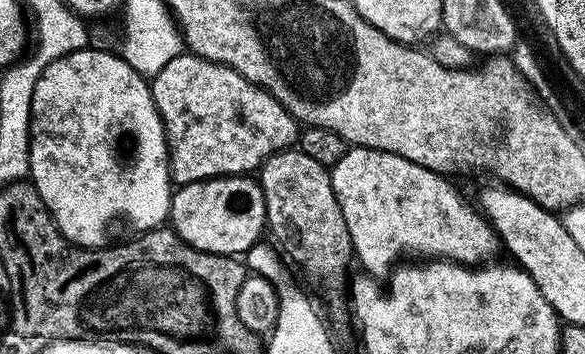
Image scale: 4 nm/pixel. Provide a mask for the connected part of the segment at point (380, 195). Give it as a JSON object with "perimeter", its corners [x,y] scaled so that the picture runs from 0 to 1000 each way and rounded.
{"perimeter":[[[621,412],[593,421],[586,446],[568,472],[568,531],[574,542],[581,599],[588,599],[588,633],[595,633],[610,737],[619,737],[626,760],[621,766],[627,777],[665,777],[685,718],[715,718],[708,723],[733,723],[742,734],[768,734],[809,754],[836,743],[846,726],[844,703],[853,703],[855,686],[843,638],[769,528],[762,503],[768,500],[747,480],[733,480],[704,452],[691,452],[691,441],[655,424],[631,424]]]}

